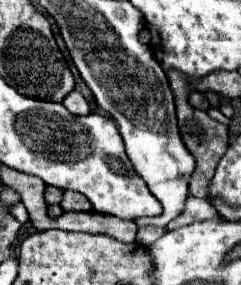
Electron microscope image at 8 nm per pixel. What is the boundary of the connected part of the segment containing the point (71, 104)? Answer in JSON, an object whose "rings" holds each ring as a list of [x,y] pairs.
{"rings":[[[72,91],[72,93],[64,99],[64,107],[66,107],[72,115],[88,115],[88,113],[90,113],[88,101],[86,101],[78,91]]]}

